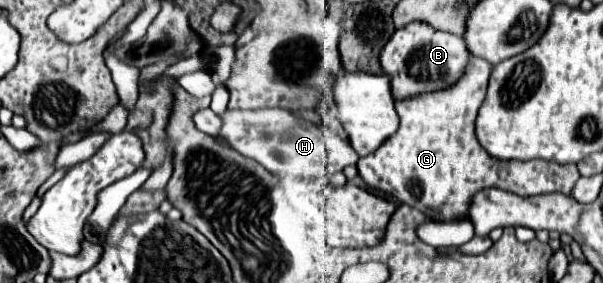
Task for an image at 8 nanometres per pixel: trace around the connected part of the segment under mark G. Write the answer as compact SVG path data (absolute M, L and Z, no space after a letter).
M472 56L468 60L468 66L464 74L446 90L436 90L428 94L410 96L406 100L398 100L396 112L400 118L400 128L392 138L388 138L378 150L358 160L360 164L360 176L370 188L378 188L386 194L396 196L400 202L410 204L426 214L430 214L432 220L456 220L458 216L468 216L468 206L474 196L474 192L484 188L500 188L518 196L536 196L536 194L550 194L550 192L562 192L570 194L574 182L580 178L578 168L574 164L558 164L548 160L496 160L492 158L476 140L474 136L474 120L478 116L478 108L484 102L488 78L492 72L492 64Z

